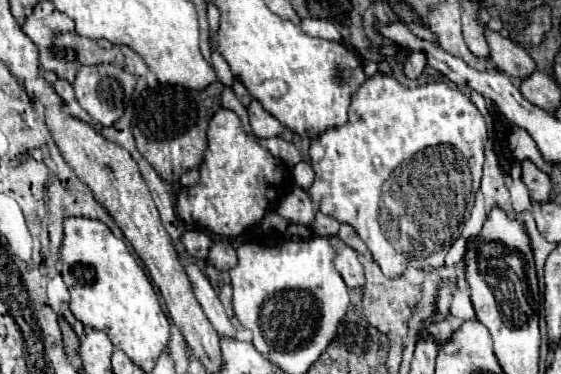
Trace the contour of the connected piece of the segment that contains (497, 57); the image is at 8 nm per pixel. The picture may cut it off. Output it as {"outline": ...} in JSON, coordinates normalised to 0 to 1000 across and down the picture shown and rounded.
{"outline":[[[861,70],[861,80],[865,80],[865,107],[875,128],[875,160],[889,187],[897,187],[904,203],[918,203],[929,214],[954,187],[954,166],[929,123],[918,123],[907,102],[897,102],[872,70]]]}

